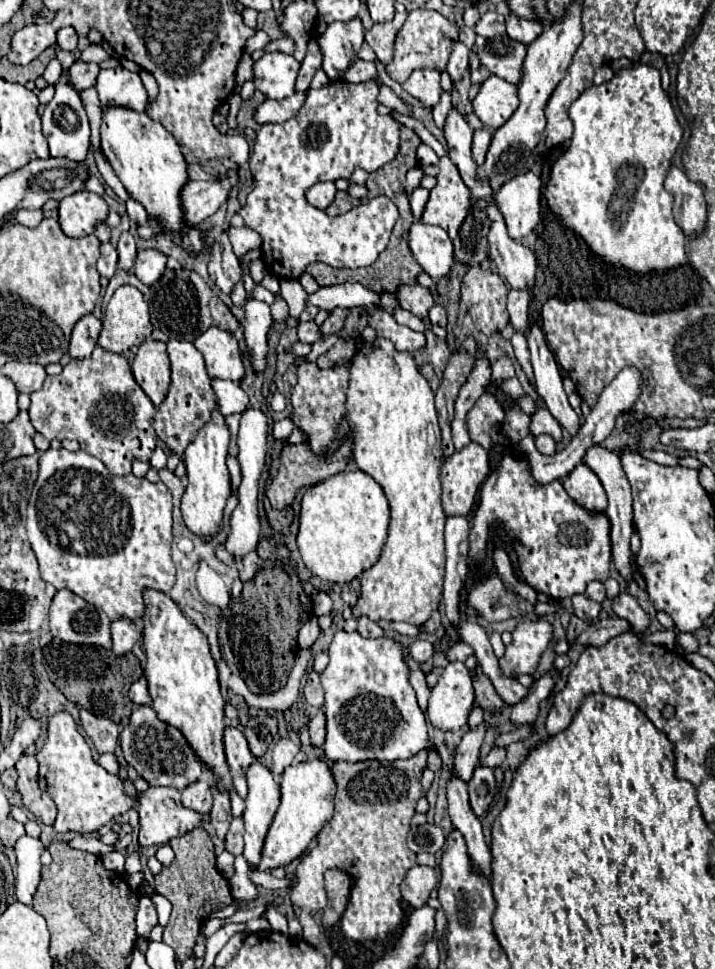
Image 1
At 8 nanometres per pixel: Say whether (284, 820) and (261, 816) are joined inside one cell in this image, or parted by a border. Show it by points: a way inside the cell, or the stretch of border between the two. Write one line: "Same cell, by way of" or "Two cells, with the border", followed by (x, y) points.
Two cells, with the border (255, 868), (260, 863), (268, 830), (280, 805), (279, 781)

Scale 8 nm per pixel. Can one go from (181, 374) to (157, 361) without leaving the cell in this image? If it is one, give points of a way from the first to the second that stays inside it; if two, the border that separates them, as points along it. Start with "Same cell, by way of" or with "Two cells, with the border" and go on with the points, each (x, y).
Two cells, with the border (157, 407), (160, 407), (160, 404), (162, 404), (162, 402), (166, 399), (166, 396), (168, 395), (171, 386), (171, 362), (167, 353), (167, 344)

